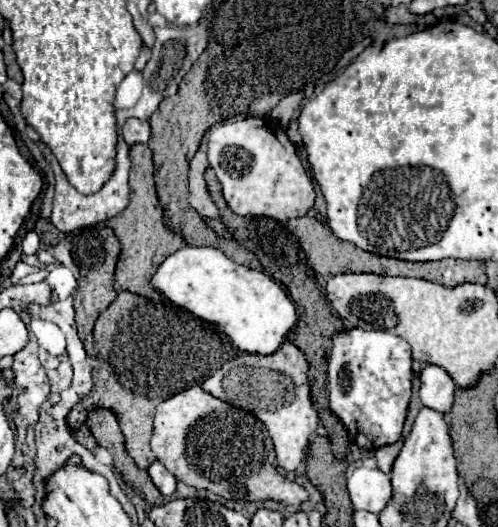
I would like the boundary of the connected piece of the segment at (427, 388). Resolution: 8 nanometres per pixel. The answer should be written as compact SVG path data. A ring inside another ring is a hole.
M426 365L426 369L420 373L420 381L422 381L422 387L420 387L422 403L440 413L450 411L456 385L448 375L448 371L436 365Z

